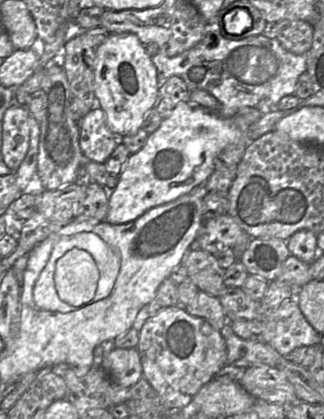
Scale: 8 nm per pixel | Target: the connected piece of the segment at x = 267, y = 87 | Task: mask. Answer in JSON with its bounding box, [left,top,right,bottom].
[151,16,307,117]

